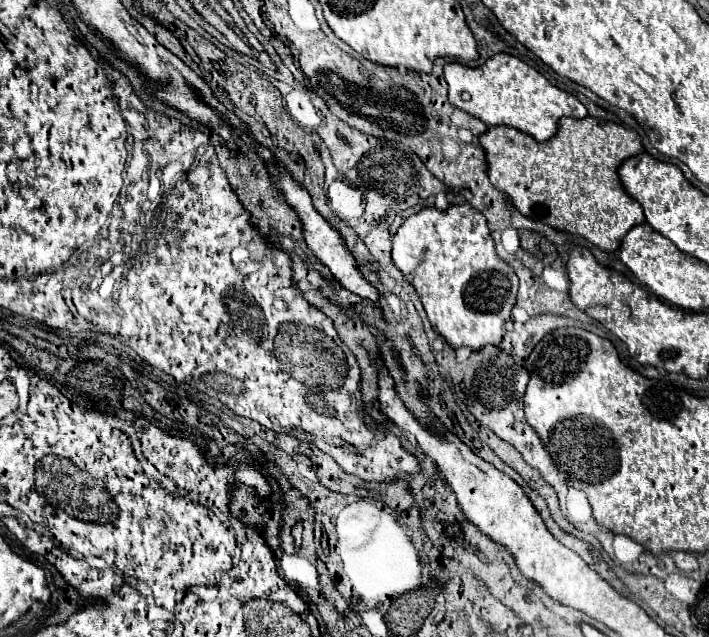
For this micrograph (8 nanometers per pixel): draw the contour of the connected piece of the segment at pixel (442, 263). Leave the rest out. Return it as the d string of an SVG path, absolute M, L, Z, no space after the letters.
M468 204L450 206L444 212L422 208L418 214L406 218L398 228L392 240L392 260L404 278L416 288L434 330L442 334L452 348L468 346L472 350L480 350L488 344L500 344L504 338L504 322L510 320L510 312L516 304L518 276L504 260L498 258L486 218L478 210Z

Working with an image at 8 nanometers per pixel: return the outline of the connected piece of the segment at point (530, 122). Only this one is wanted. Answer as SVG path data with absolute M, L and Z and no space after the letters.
M506 52L494 54L478 68L470 68L458 62L446 64L444 80L448 84L448 100L452 106L482 120L486 126L512 126L520 132L528 132L534 140L540 142L556 134L556 122L560 118L584 118L588 114L578 98L552 86L540 72Z

